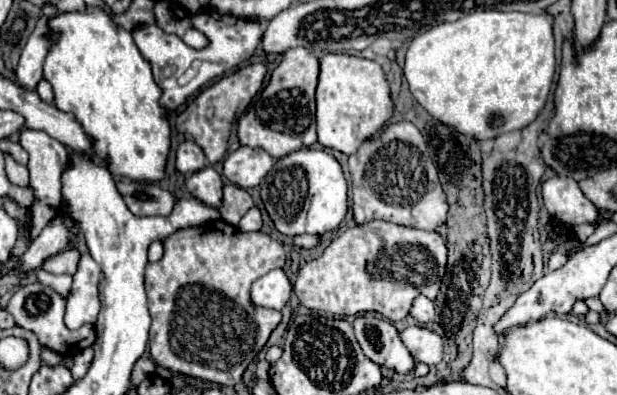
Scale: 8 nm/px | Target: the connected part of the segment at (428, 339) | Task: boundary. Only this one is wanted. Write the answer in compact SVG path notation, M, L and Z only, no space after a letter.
M407 327L405 331L401 331L401 341L415 357L415 361L437 365L443 359L443 339L431 329Z

